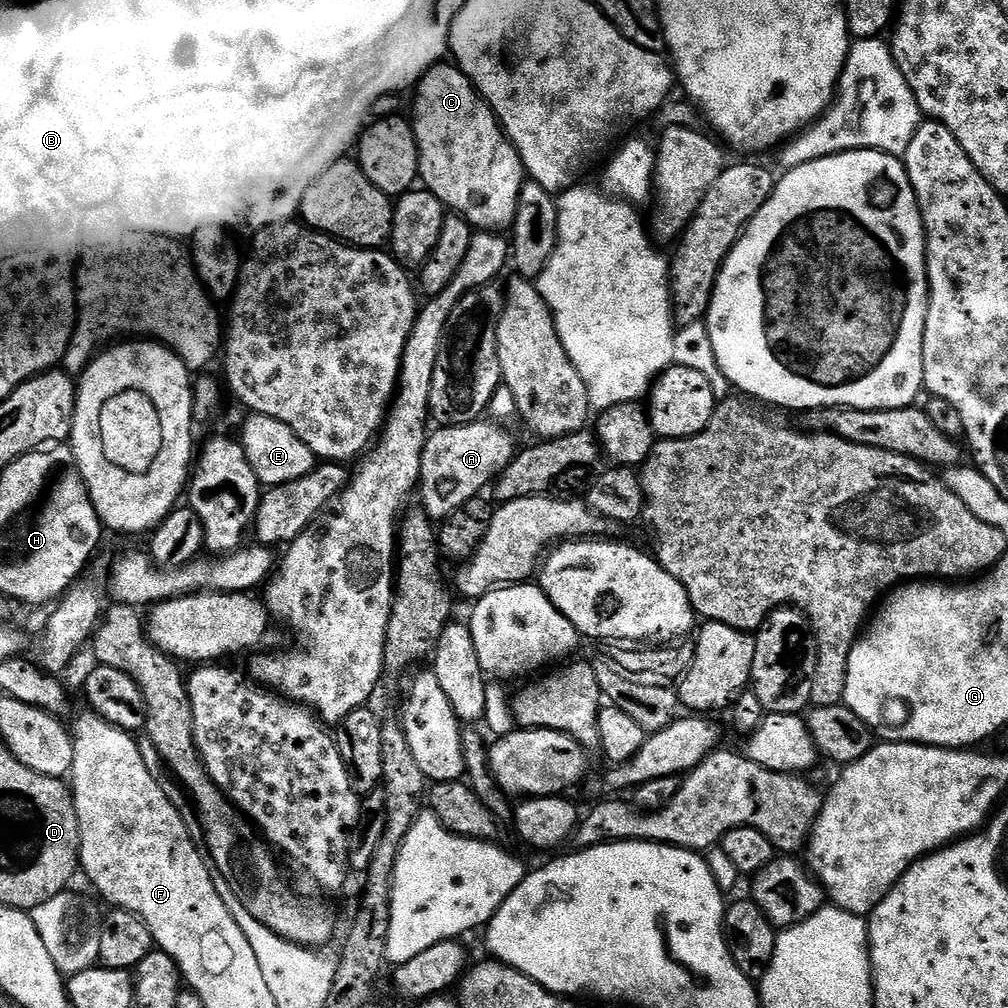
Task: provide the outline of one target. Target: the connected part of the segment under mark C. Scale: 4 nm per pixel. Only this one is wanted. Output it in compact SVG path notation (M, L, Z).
M441 67L428 77L426 87L418 100L420 117L416 120L414 135L416 145L420 148L423 187L433 192L444 203L445 209L464 217L473 229L511 229L516 212L520 209L520 192L526 183L524 163L520 161L516 147L500 127L500 121L496 119L492 107L476 91L472 81L460 71L459 67L448 67Z

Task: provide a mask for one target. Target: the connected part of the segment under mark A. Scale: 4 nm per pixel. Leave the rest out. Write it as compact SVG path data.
M477 422L461 426L444 426L433 431L424 446L420 467L418 500L433 522L443 522L466 502L477 499L484 487L491 485L517 455L507 427L495 422Z

